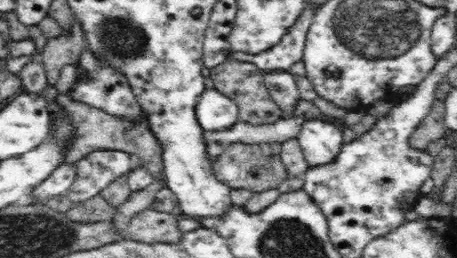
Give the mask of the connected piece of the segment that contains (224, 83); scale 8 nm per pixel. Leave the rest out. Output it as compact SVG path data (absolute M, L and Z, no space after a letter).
M228 57L223 64L217 65L210 70L210 77L215 89L237 104L239 120L252 125L264 125L276 123L278 119L285 116L264 85L260 69L253 63Z

